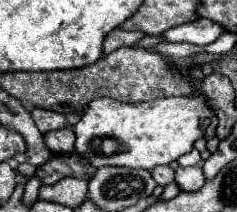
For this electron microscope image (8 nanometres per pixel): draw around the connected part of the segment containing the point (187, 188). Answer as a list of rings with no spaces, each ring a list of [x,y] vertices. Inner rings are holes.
[[[194,166],[194,168],[176,168],[176,184],[182,192],[196,192],[204,186],[206,178],[202,174],[202,166]]]

